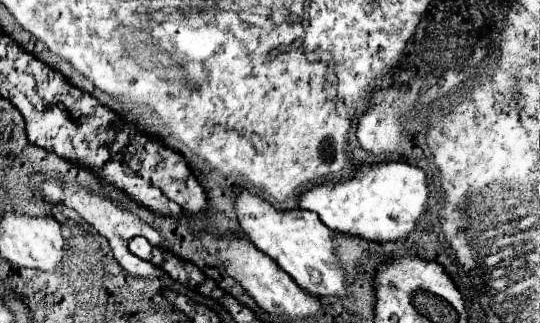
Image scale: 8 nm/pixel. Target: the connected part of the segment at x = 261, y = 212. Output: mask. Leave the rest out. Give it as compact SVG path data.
M248 190L234 192L234 210L242 230L248 234L252 244L278 262L294 282L308 290L312 296L346 296L348 284L344 282L344 272L334 254L332 230L324 226L318 214L310 210L276 210L270 202L260 196L250 194Z

